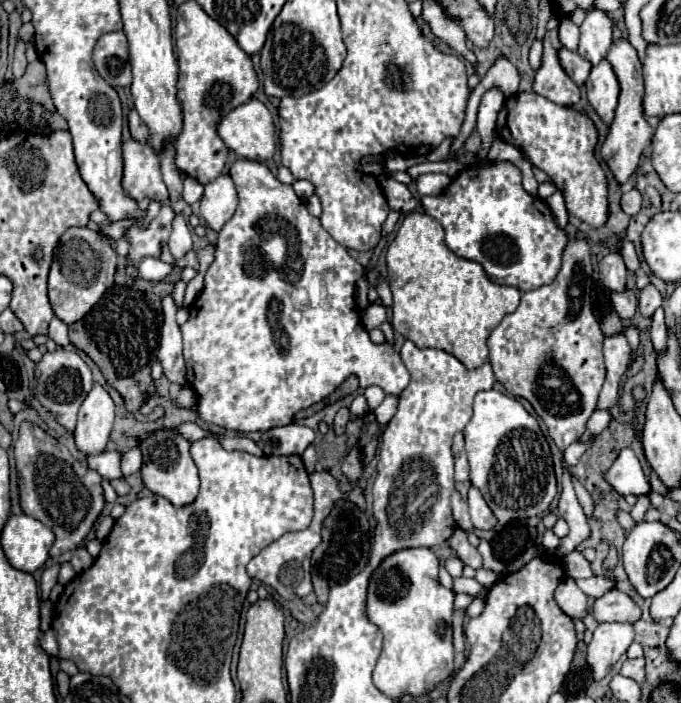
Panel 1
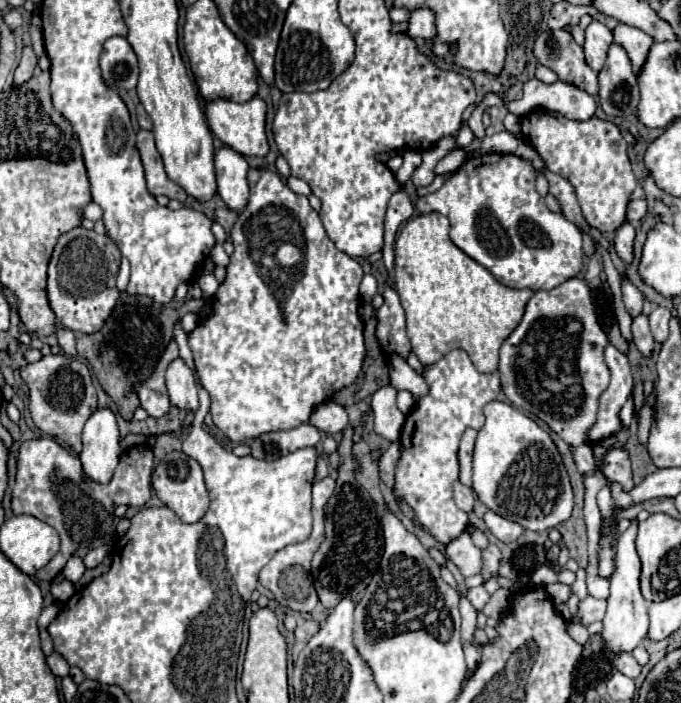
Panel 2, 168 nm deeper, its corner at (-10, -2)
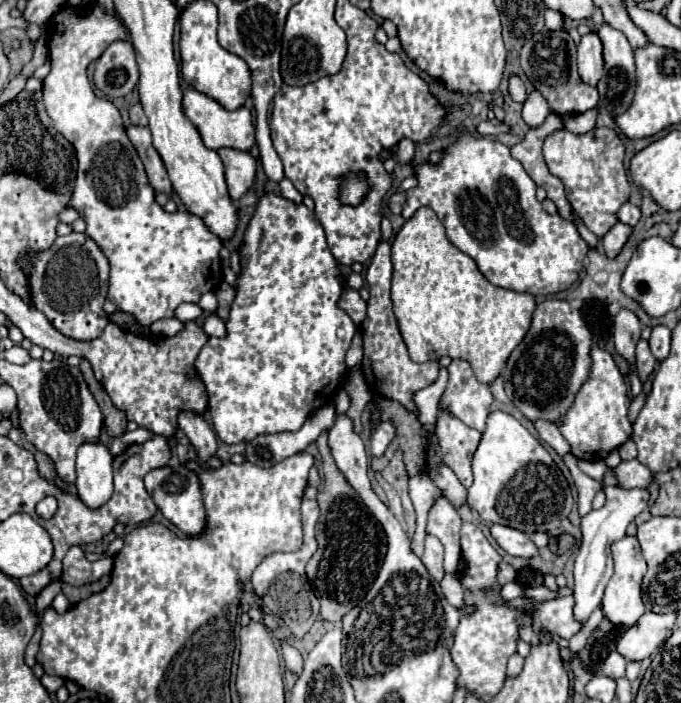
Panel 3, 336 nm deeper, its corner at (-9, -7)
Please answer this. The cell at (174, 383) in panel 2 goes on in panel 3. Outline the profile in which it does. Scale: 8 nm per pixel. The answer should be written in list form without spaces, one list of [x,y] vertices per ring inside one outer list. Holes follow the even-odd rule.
[[[183,410],[179,412],[179,428],[187,434],[187,438],[191,440],[191,444],[197,448],[199,460],[205,462],[207,458],[211,458],[217,452],[217,438],[213,428],[205,422],[205,418],[193,410]]]

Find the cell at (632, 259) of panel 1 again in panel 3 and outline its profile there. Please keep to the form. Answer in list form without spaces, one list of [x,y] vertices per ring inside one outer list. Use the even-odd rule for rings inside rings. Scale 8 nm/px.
[[[617,222],[617,224],[603,236],[603,248],[605,248],[605,254],[607,254],[609,258],[613,258],[613,256],[617,256],[617,252],[621,252],[621,248],[623,248],[625,242],[627,242],[627,238],[631,236],[631,230],[633,230],[631,226]]]

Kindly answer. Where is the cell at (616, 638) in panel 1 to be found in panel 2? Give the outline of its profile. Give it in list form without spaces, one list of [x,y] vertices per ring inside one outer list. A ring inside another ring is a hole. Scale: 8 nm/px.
[[[632,521],[632,525],[620,535],[616,545],[616,571],[610,579],[610,595],[608,595],[608,607],[604,615],[604,631],[602,637],[606,639],[606,647],[610,647],[612,653],[618,655],[618,651],[632,651],[642,643],[648,631],[648,607],[640,593],[640,557],[636,553],[636,525],[638,521]]]

